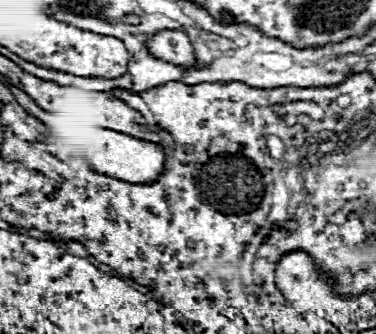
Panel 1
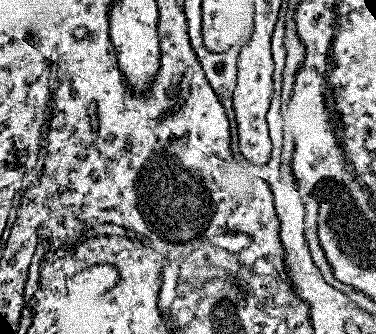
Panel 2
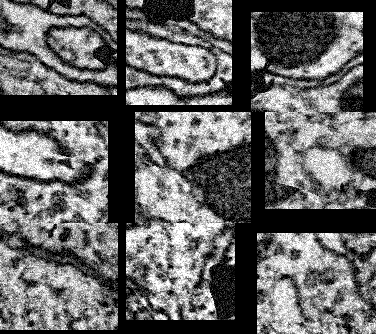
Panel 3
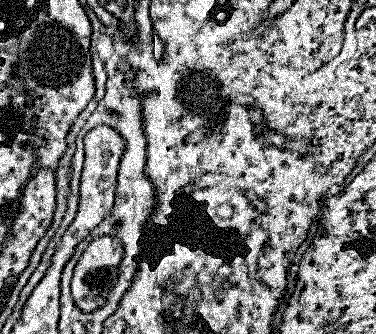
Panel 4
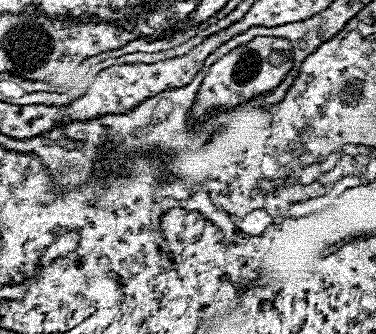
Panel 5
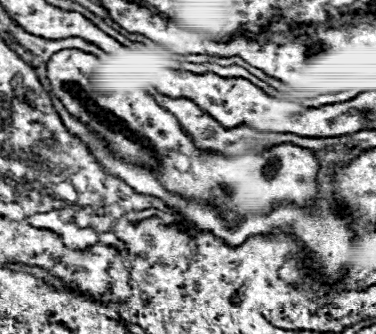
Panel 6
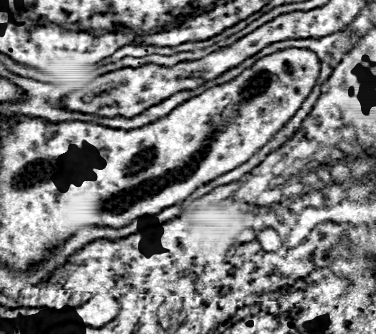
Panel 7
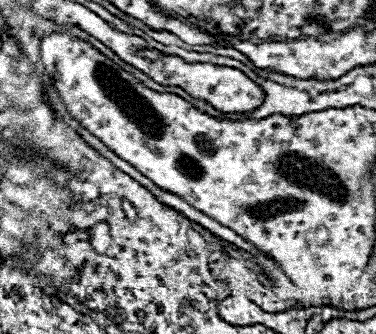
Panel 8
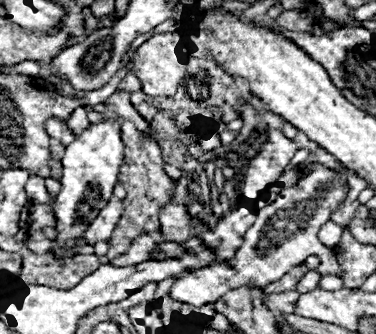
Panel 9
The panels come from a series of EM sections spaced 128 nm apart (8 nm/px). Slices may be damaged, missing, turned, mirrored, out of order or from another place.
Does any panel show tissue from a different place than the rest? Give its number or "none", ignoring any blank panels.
9

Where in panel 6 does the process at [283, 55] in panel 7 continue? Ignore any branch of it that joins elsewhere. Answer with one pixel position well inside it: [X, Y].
[125, 113]

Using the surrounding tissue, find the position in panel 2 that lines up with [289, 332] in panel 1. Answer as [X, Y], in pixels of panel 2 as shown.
[54, 306]

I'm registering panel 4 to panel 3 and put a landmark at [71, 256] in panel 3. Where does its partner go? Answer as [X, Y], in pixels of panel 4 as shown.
[280, 271]

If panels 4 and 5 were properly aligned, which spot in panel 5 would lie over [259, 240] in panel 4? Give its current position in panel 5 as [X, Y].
[255, 226]

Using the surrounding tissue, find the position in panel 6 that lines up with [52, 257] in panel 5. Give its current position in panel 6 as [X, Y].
[304, 256]

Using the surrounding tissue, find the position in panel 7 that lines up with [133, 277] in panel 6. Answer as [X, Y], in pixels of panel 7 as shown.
[219, 267]

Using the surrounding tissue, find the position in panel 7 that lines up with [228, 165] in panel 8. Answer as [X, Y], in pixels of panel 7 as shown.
[120, 169]

